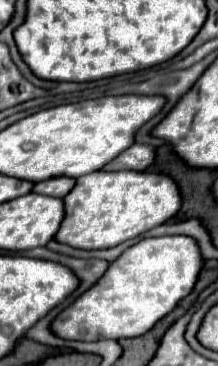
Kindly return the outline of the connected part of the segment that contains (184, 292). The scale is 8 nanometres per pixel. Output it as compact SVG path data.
M190 236L144 238L110 262L102 278L52 320L50 330L58 334L58 338L82 342L136 338L148 332L190 294L200 268L202 256Z

